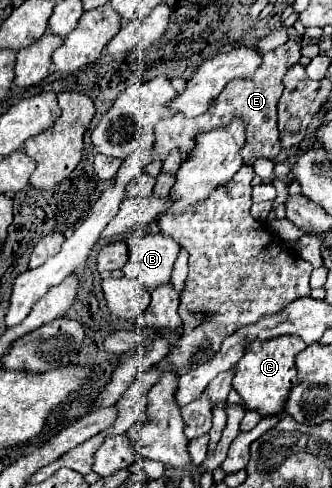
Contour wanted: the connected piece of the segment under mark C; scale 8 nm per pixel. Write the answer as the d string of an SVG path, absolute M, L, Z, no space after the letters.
M279 336L273 340L255 340L249 344L247 354L235 364L235 378L233 388L243 398L243 404L247 410L255 410L261 414L261 418L283 414L287 396L293 386L299 384L297 368L295 368L295 356L305 348L307 344L301 342L297 336Z

